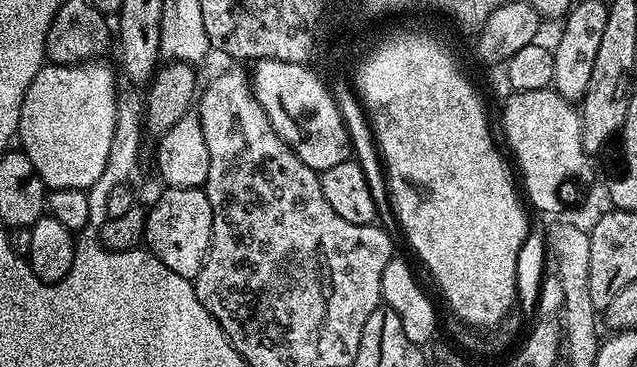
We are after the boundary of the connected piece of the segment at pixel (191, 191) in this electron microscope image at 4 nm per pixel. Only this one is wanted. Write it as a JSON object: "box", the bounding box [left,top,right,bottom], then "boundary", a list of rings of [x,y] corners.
{"box":[143,187,213,280],"boundary":[[[166,187],[164,191],[165,193],[154,202],[153,209],[148,209],[145,217],[143,240],[148,251],[152,252],[155,258],[159,258],[159,262],[163,262],[163,266],[167,266],[167,270],[175,270],[175,274],[193,280],[204,266],[205,255],[209,252],[209,239],[211,238],[211,226],[213,225],[210,202],[201,188]]]}

